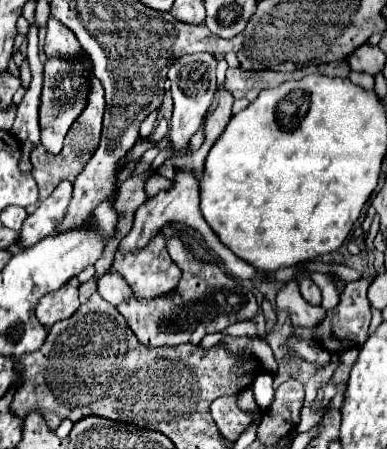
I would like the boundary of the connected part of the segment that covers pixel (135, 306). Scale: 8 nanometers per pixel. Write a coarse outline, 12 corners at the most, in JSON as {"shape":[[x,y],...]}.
{"shape":[[178,235],[182,269],[158,299],[116,307],[140,343],[198,345],[254,319],[250,289],[202,263]]}

